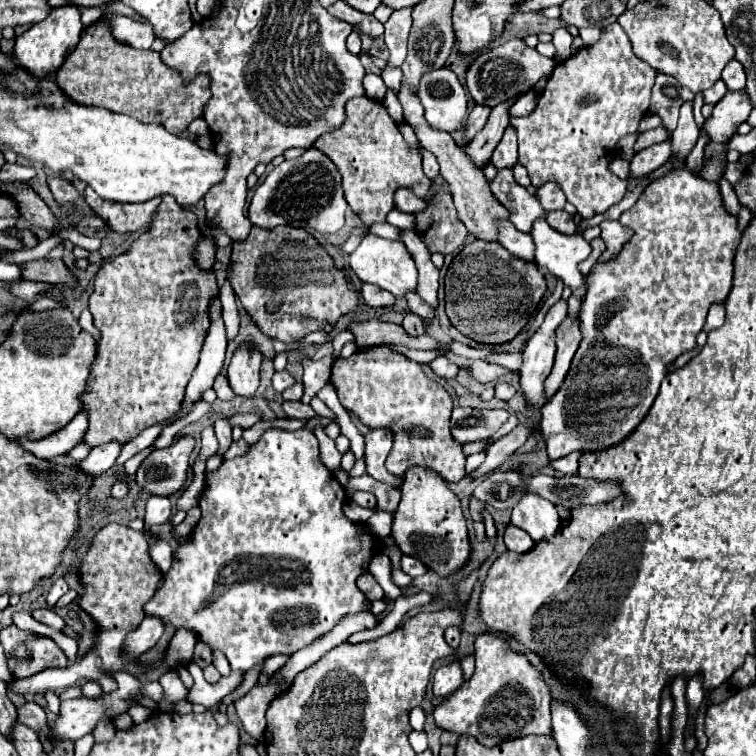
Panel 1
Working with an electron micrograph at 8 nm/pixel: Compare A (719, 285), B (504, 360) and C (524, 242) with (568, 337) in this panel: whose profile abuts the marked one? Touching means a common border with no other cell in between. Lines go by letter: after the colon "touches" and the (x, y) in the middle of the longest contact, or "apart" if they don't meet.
A: touches (570, 361)
B: apart
C: apart

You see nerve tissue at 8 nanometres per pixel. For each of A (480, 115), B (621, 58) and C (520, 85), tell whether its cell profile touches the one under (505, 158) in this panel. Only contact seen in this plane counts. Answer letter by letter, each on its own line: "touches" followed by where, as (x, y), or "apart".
A: apart
B: touches (516, 140)
C: apart

